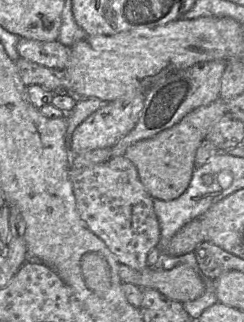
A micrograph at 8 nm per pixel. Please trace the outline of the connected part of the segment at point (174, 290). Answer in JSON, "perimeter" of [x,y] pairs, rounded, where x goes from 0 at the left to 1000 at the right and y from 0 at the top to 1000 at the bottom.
{"perimeter":[[[492,820],[488,860],[500,876],[643,901],[738,941],[807,929],[840,901],[820,851],[766,820],[725,823],[701,839],[602,829],[582,842]]]}

